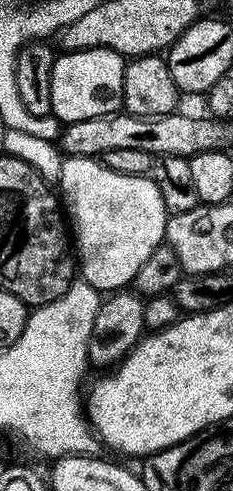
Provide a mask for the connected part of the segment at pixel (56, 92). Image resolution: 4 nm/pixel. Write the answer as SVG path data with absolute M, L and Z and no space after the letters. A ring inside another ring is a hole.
M96 48L84 51L65 51L57 55L52 71L52 81L46 96L52 103L51 115L64 124L73 124L86 118L121 111L122 78L125 57L112 49Z

